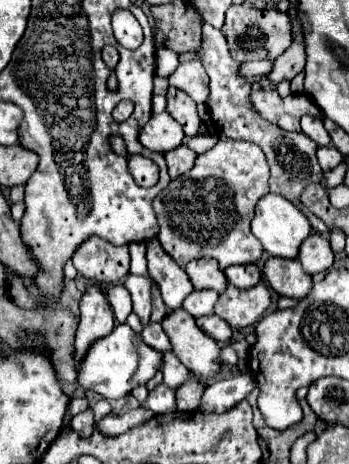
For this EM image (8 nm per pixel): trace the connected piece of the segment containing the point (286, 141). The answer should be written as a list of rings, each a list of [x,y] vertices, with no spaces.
[[[203,24],[201,50],[195,54],[179,56],[179,62],[197,60],[197,58],[203,60],[203,68],[211,80],[209,82],[211,96],[209,96],[207,106],[211,110],[211,120],[215,122],[219,132],[223,132],[227,138],[233,138],[233,140],[247,140],[247,142],[257,144],[265,152],[265,158],[271,168],[269,190],[285,196],[295,206],[299,206],[299,186],[315,184],[315,182],[321,182],[321,178],[323,178],[323,172],[321,172],[321,168],[317,164],[317,156],[315,156],[317,144],[303,132],[285,132],[283,128],[259,118],[259,114],[255,114],[251,110],[251,104],[249,104],[251,84],[245,78],[237,78],[239,62],[235,62],[229,56],[227,40],[225,40],[223,32],[213,28],[211,24]]]

